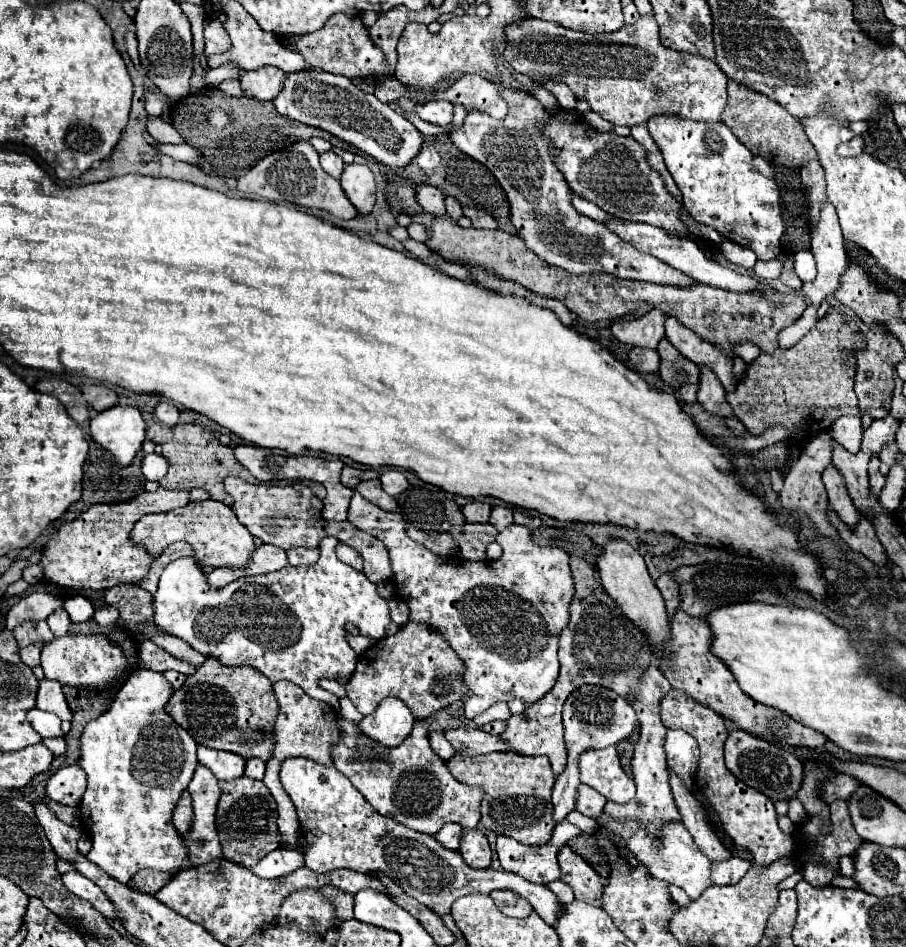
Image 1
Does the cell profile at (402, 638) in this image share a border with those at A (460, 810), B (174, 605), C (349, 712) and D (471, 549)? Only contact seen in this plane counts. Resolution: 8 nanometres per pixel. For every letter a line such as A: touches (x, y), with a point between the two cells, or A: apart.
A: touches (425, 717)
B: touches (353, 671)
C: touches (354, 705)
D: apart

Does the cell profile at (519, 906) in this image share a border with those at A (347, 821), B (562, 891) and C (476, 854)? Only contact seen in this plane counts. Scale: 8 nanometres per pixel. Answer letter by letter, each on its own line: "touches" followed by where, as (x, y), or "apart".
A: touches (517, 894)
B: apart
C: apart

